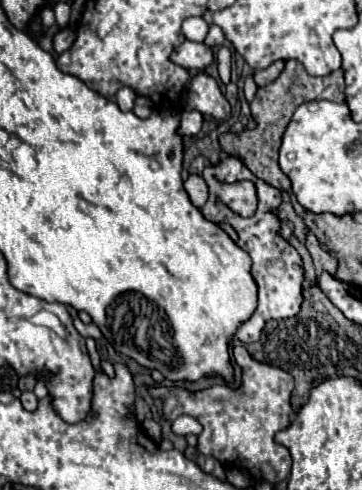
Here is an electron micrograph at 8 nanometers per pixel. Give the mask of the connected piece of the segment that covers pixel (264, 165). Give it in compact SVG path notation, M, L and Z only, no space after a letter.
M292 59L286 61L282 75L274 83L270 83L266 87L258 87L254 99L250 101L252 117L256 121L254 135L250 135L250 137L218 137L222 151L226 151L232 157L240 157L242 163L256 177L270 183L272 187L290 191L290 179L278 167L278 149L280 149L286 125L290 123L290 117L296 111L296 107L302 105L304 101L312 101L312 99L328 99L328 101L342 103L344 101L344 71L338 69L326 77L312 77L306 73L306 69L298 61L292 61Z

